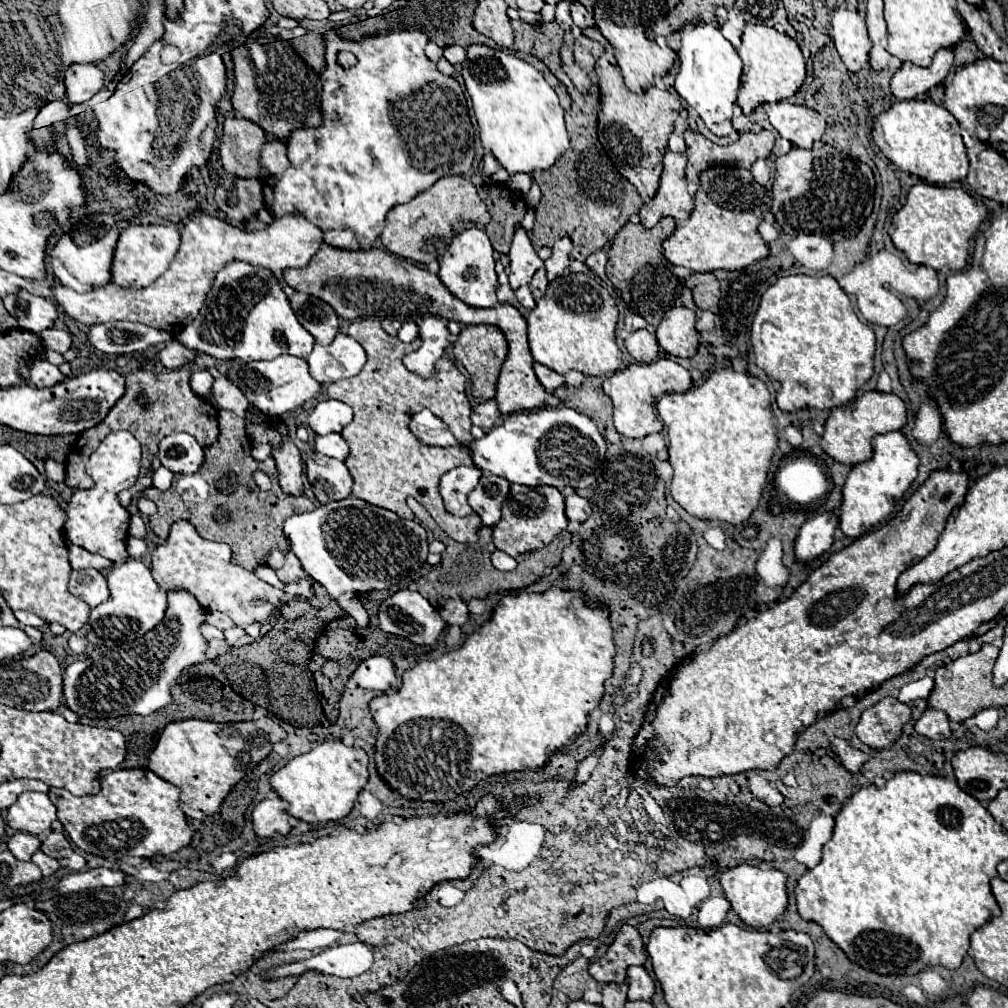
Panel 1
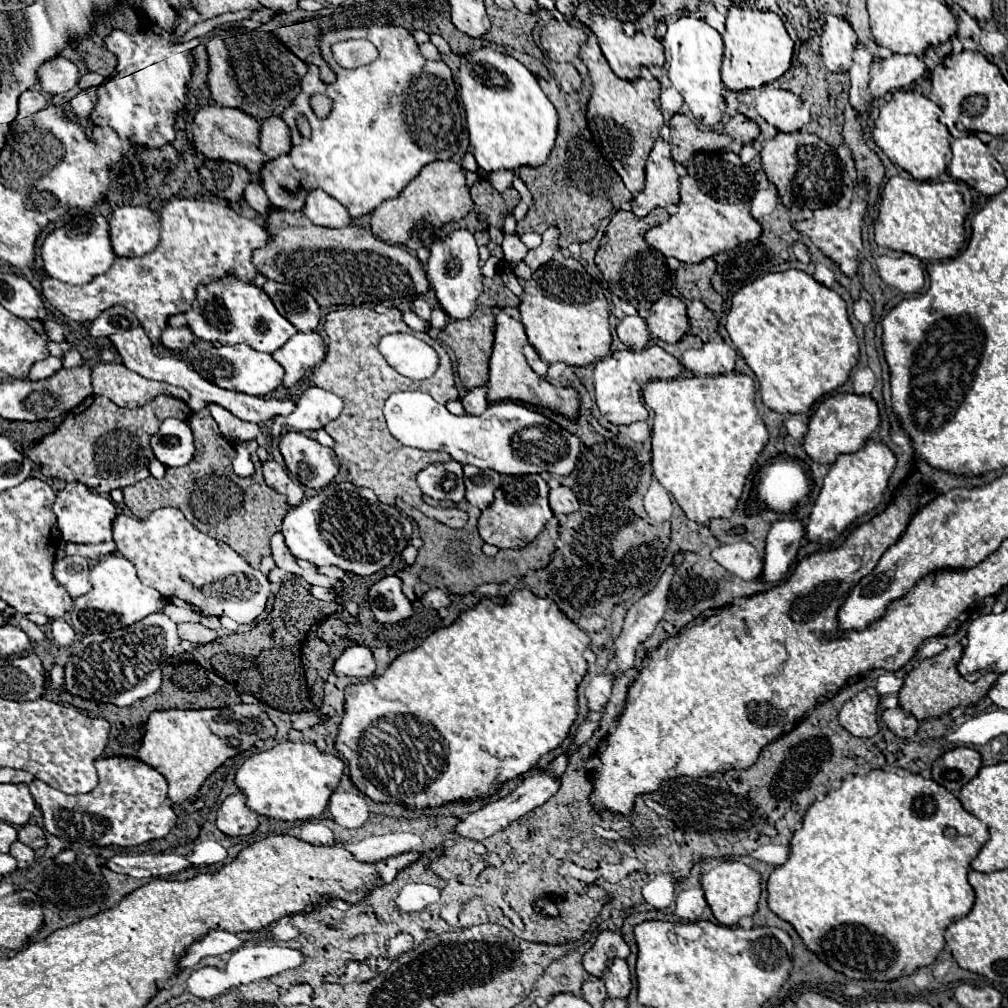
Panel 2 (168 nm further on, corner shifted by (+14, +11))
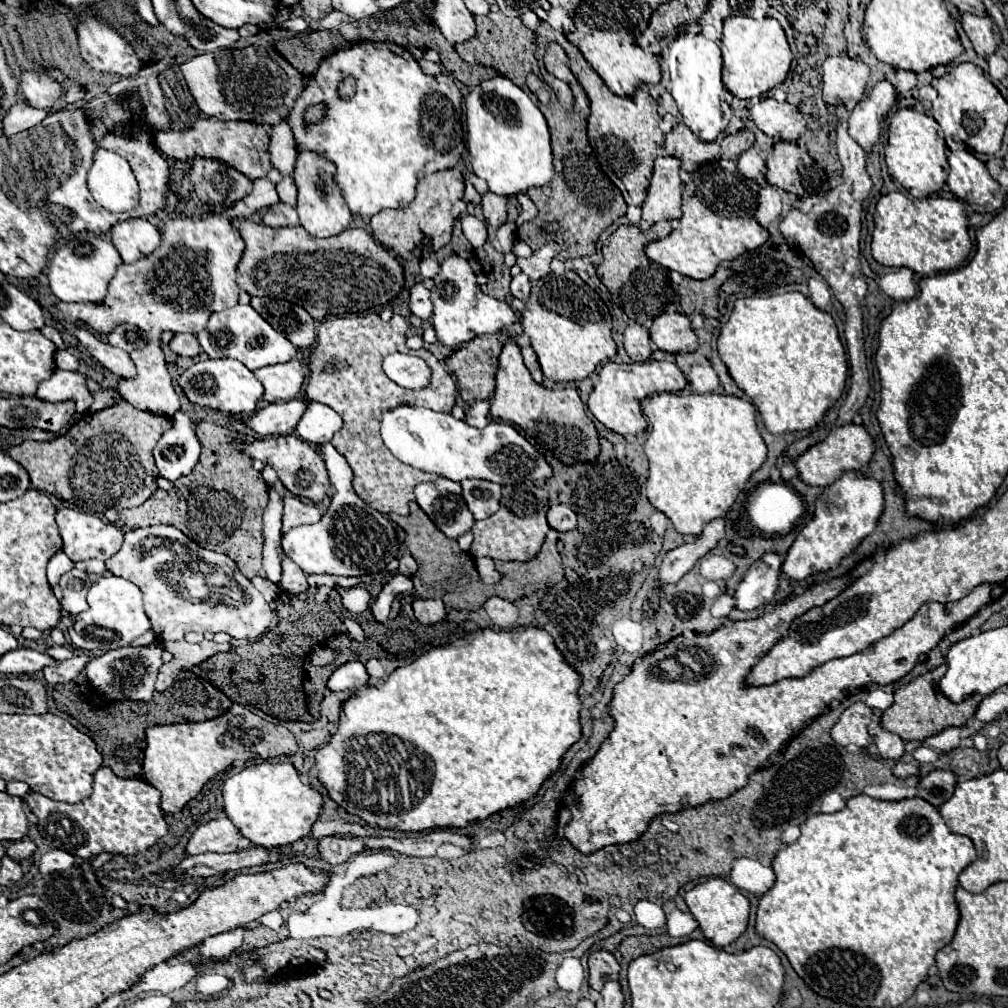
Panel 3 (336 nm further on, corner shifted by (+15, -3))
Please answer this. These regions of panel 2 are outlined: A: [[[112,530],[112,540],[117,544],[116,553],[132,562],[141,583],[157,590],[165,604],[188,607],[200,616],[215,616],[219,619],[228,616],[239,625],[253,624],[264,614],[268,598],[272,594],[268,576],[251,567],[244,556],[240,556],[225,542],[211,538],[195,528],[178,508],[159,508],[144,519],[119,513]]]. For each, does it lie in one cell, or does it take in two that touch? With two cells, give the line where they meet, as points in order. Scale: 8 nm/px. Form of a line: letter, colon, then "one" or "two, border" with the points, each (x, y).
A: one

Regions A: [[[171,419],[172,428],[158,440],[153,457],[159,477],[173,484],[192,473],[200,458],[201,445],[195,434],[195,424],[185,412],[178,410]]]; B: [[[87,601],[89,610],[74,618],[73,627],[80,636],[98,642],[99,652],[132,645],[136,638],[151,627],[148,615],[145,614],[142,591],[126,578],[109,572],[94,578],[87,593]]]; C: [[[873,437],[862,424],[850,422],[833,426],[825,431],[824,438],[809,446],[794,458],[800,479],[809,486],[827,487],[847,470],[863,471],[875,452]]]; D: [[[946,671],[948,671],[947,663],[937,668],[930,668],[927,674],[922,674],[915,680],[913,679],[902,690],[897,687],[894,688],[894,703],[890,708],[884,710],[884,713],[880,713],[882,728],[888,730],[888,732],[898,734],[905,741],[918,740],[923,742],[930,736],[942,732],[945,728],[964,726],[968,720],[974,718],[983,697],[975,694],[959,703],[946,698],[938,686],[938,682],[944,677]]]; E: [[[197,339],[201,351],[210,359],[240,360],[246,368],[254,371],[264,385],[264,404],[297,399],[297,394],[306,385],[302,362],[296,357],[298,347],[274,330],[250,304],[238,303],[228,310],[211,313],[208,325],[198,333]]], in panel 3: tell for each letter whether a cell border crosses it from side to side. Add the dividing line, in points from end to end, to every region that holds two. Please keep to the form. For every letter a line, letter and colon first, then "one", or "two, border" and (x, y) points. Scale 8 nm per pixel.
A: one
B: one
C: one
D: one
E: two, border (295, 357), (287, 361), (264, 365), (254, 371)

